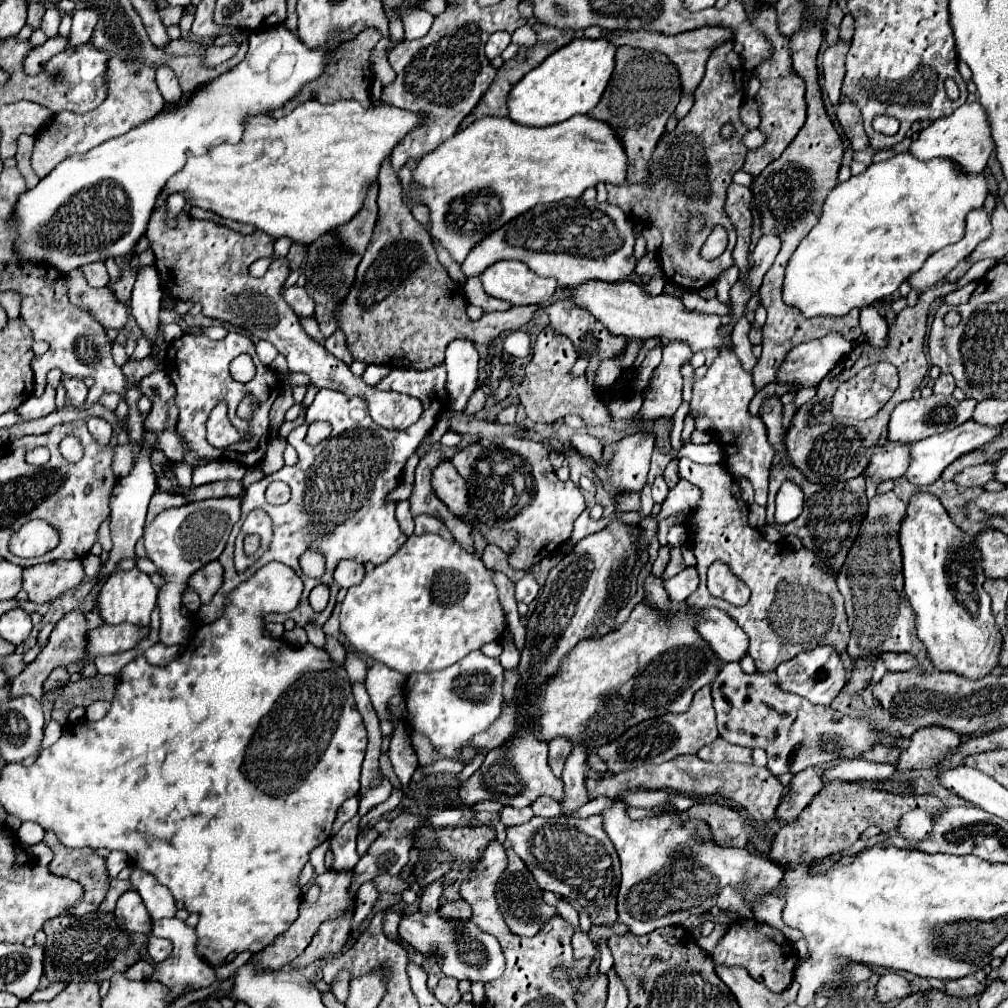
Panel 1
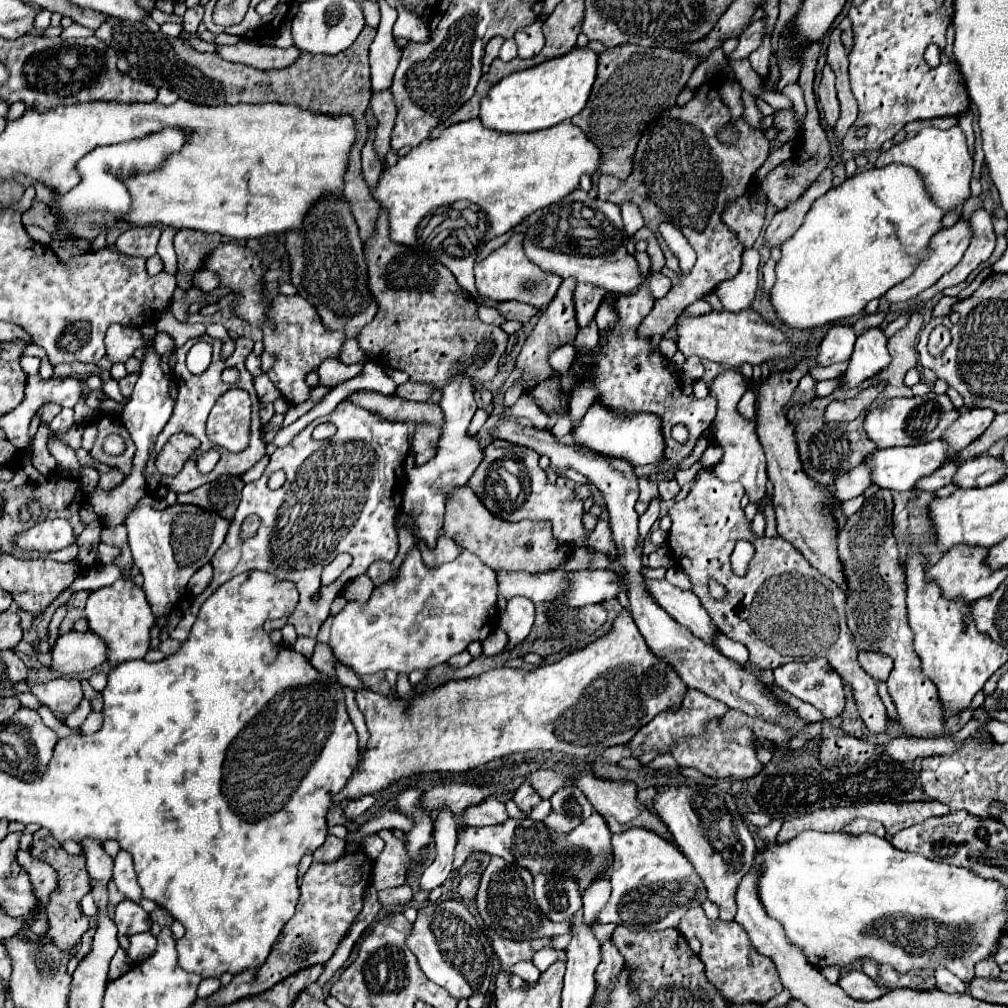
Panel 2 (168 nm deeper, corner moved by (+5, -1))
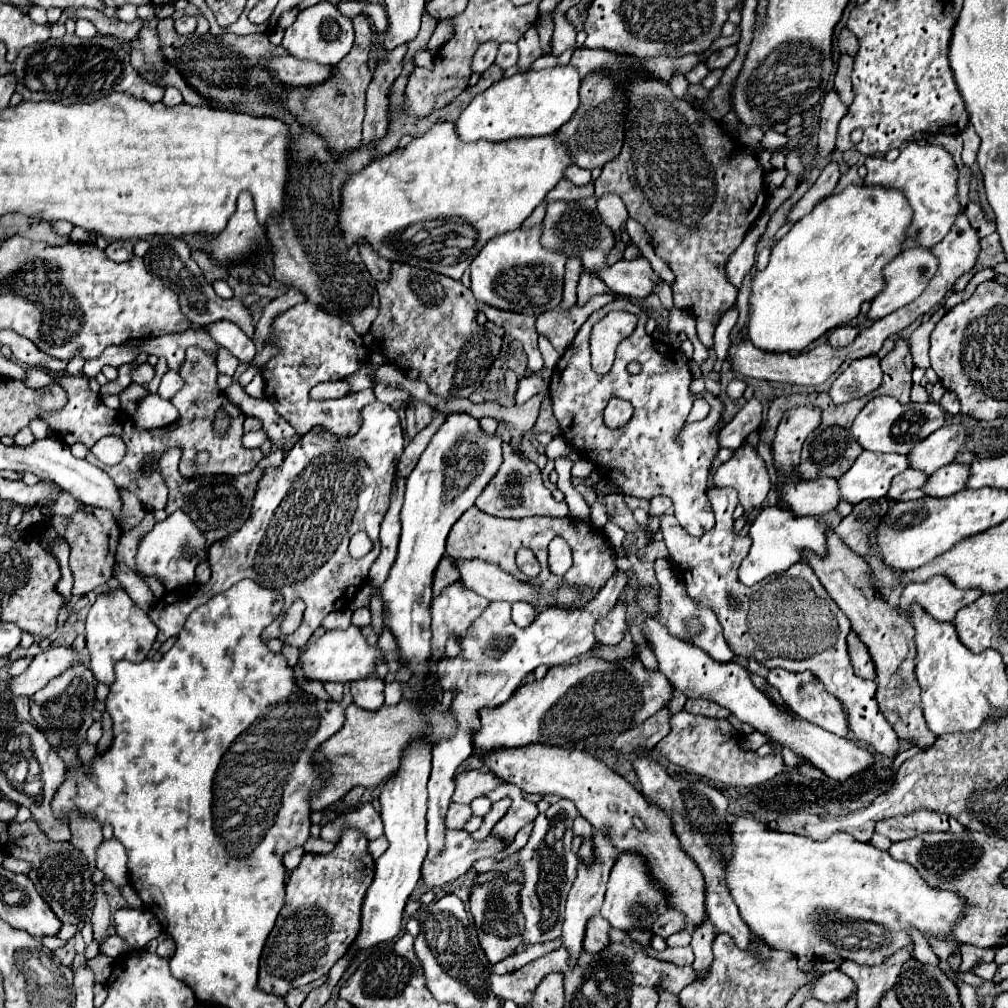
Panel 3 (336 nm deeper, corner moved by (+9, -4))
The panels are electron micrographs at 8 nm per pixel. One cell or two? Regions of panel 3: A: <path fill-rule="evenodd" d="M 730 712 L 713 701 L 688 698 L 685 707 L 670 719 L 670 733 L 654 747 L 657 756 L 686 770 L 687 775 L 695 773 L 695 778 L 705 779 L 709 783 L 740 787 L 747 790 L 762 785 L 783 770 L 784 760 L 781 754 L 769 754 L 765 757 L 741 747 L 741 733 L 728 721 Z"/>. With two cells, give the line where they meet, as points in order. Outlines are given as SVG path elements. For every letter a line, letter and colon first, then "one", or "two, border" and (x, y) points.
A: two, border (683, 710), (705, 717), (727, 718)

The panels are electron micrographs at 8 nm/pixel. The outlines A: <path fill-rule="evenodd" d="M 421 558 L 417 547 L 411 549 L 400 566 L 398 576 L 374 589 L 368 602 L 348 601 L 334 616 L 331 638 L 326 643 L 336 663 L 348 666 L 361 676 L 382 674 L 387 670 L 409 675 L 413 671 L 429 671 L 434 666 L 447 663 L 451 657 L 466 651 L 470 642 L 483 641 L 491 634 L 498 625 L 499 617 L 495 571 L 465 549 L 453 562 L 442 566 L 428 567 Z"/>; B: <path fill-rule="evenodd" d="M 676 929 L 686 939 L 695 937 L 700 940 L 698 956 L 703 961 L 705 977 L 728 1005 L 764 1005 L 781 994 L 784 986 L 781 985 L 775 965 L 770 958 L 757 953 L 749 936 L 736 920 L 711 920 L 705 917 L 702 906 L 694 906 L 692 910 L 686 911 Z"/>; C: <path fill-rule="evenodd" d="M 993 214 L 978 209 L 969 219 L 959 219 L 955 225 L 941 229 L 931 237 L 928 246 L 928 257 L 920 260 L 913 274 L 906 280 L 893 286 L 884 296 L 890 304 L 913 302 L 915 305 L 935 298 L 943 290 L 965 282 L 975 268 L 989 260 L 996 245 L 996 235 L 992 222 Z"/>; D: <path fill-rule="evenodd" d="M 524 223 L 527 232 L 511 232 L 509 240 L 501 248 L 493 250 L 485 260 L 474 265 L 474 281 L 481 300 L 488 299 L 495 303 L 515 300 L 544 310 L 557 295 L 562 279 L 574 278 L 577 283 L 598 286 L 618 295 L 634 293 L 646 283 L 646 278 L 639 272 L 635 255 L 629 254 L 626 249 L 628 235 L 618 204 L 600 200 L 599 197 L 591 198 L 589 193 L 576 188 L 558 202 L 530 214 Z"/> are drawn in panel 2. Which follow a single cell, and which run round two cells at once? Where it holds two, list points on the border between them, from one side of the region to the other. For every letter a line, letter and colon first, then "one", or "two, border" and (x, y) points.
A: one
B: one
C: two, border (967, 219), (971, 234), (960, 260), (913, 301)
D: two, border (524, 234), (524, 253), (538, 266), (555, 273), (561, 279)

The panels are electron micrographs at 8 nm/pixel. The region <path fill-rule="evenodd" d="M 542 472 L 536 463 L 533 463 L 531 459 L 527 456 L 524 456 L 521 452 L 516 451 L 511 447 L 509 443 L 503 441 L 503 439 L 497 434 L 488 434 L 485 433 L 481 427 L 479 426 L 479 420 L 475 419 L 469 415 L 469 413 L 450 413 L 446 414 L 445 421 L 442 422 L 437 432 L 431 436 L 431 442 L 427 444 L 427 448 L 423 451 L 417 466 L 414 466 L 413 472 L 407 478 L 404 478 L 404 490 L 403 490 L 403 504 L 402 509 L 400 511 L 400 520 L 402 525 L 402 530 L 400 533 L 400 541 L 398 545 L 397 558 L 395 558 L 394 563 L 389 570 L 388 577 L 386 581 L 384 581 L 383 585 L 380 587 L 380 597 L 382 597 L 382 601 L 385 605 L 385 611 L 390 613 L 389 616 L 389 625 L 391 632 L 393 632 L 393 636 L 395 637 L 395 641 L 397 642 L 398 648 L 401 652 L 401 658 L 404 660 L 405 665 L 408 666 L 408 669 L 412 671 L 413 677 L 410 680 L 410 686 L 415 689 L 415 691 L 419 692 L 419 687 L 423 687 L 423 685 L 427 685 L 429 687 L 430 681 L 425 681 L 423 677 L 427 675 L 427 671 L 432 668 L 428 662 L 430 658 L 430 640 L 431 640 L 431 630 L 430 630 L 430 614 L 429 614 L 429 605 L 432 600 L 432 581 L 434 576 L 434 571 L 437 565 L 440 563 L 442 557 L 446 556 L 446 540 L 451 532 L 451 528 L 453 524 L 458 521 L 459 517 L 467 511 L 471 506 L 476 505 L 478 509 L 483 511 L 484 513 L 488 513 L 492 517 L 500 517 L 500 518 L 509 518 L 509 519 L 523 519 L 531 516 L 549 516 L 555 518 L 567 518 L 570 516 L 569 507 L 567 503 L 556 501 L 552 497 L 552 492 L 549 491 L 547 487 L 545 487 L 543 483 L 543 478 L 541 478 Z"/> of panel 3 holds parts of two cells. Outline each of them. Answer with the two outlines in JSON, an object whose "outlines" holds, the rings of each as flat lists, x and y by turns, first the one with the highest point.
{"outlines":[[[450,413,446,414,445,421,442,422,437,432,431,436,431,442,427,444,427,448,423,451,417,466,414,466,413,472,407,478,404,478,404,490,403,490,403,504,402,509,400,511,400,520,402,525,402,530,400,533,400,541,398,545,397,558,395,558,394,563,389,570,388,577,386,581,384,581,383,585,380,587,380,597,382,597,382,601,385,605,385,611,390,613,389,616,389,625,391,632,393,632,393,636,395,637,395,641,397,642,398,648,401,652,401,658,404,660,405,665,408,666,408,669,412,671,413,677,410,680,410,686,415,689,415,691,419,692,419,687,423,687,423,685,427,685,429,687,430,681,425,681,423,677,427,675,427,671,432,668,428,662,430,658,430,640,431,640,431,630,430,630,430,614,429,614,429,605,432,600,432,581,434,576,434,571,437,565,440,563,442,557,446,556,446,540,451,532,451,528,453,524,458,521,459,517,467,511,471,506,475,504,475,500,479,494,481,494,484,487,489,483,489,480,498,473,499,467,501,467,503,459,502,459,502,444,503,439,497,434,488,434,485,433,481,427,479,426,479,420,475,419,469,415,469,413]],[[509,443,502,444,502,465,498,473,489,480,475,500,476,507,492,517,523,519,531,516,567,518,570,516,567,503,556,501,552,492,545,487,541,471,536,463,516,451]]]}

